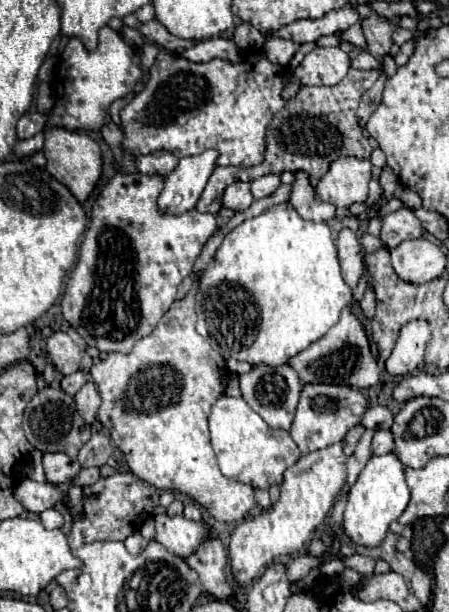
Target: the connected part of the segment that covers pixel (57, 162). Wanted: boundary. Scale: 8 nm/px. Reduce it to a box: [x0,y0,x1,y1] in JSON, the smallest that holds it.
[44,126,102,202]

